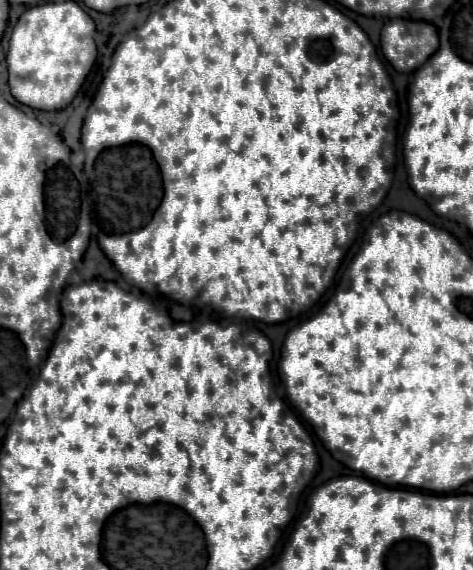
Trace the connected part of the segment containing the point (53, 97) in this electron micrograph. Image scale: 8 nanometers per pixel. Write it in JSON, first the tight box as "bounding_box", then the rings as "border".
{"bounding_box":[6,1,96,111],"border":[[[74,1],[42,3],[24,11],[14,25],[6,53],[12,97],[40,111],[60,111],[70,105],[96,61],[94,33],[94,21]]]}

